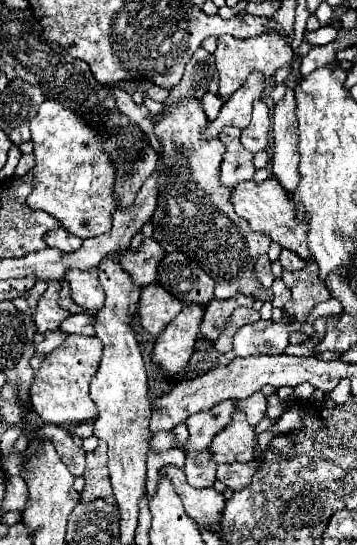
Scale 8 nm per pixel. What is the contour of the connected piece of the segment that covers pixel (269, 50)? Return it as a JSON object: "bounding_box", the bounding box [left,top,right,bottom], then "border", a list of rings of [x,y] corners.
{"bounding_box":[214,30,294,100],"border":[[[270,30],[268,34],[262,36],[252,36],[252,38],[234,38],[234,36],[220,36],[218,38],[218,48],[214,52],[216,58],[216,68],[220,74],[220,96],[228,100],[240,84],[246,82],[248,74],[252,70],[260,70],[266,78],[272,76],[282,64],[294,60],[294,52],[288,44],[288,40],[278,34],[278,30]]]}

